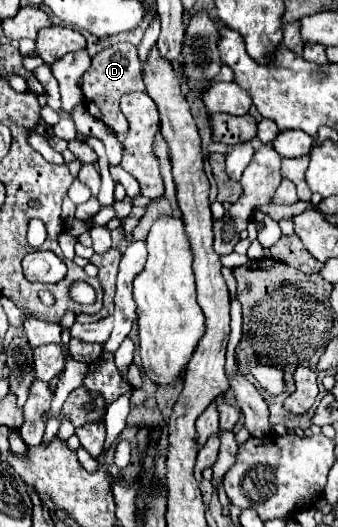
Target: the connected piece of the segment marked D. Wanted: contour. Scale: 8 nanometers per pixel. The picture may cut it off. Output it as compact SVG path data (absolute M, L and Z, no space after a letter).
M119 42L119 44L113 44L111 48L105 48L103 52L95 54L89 70L83 76L83 88L81 90L85 94L85 106L95 118L99 118L115 134L127 132L129 128L127 128L127 120L125 120L123 112L119 110L119 100L123 94L145 90L137 48L129 42Z

